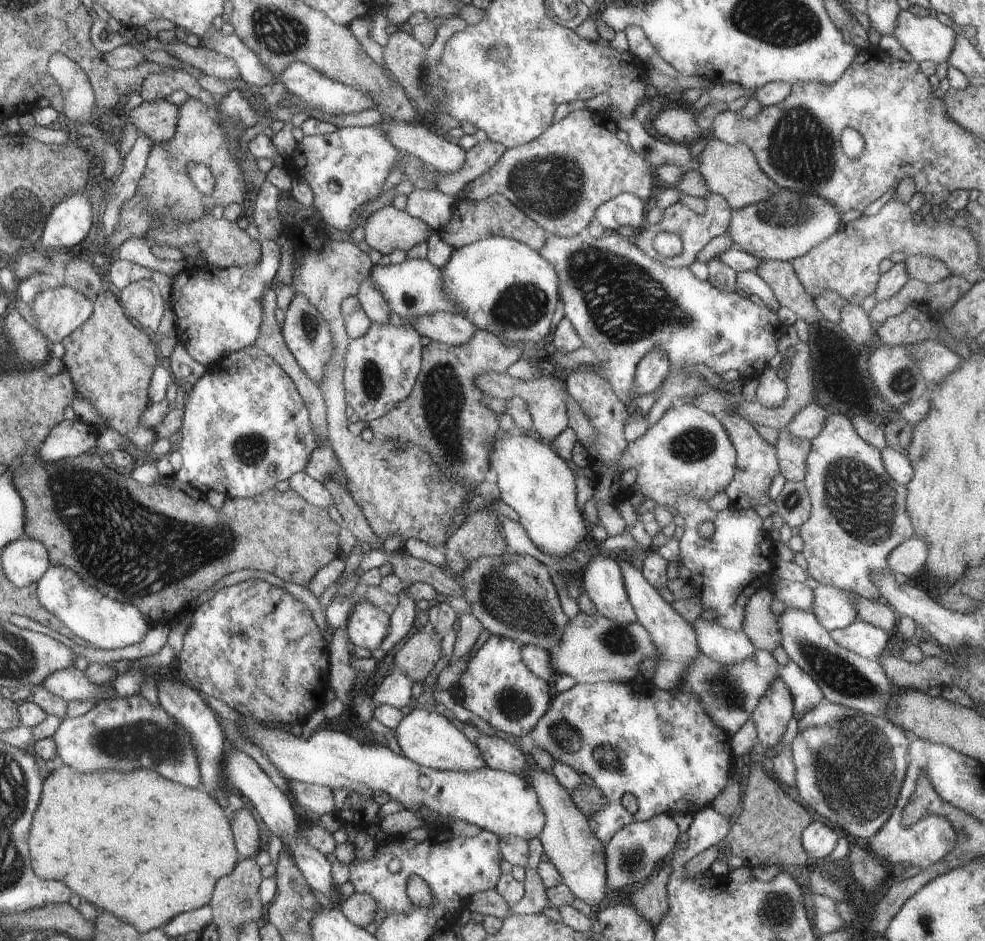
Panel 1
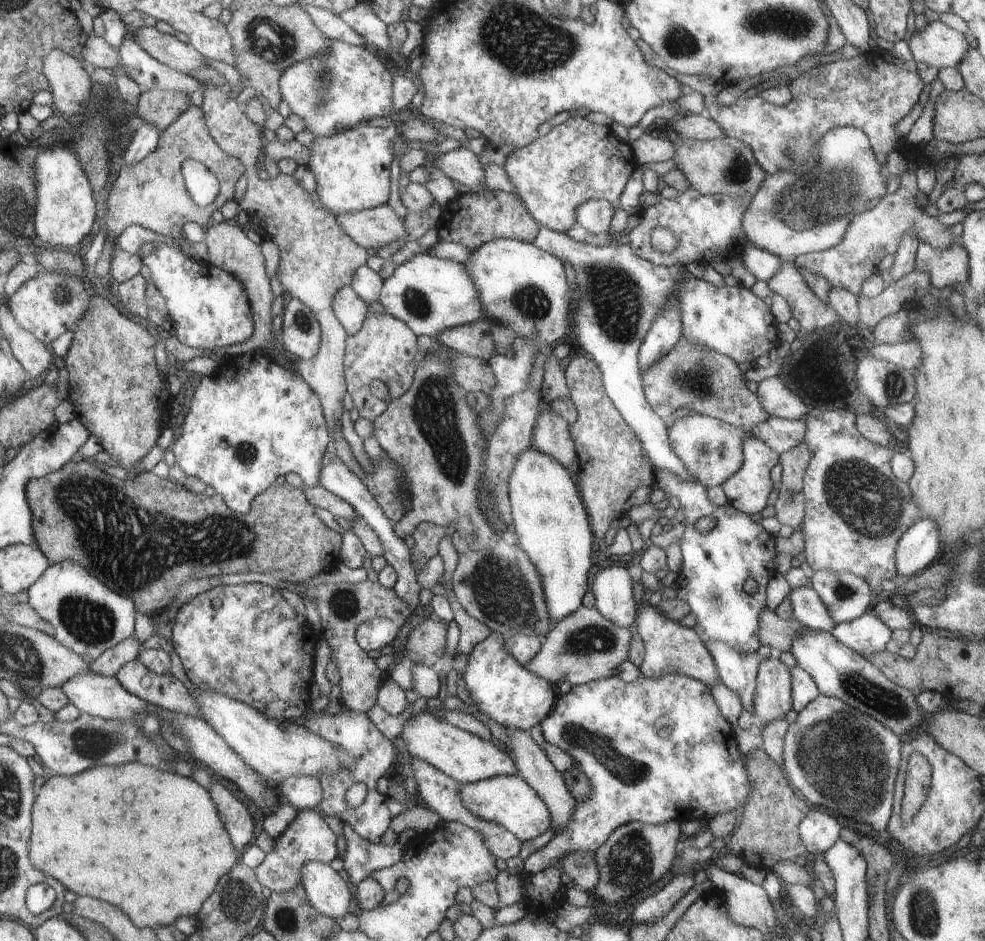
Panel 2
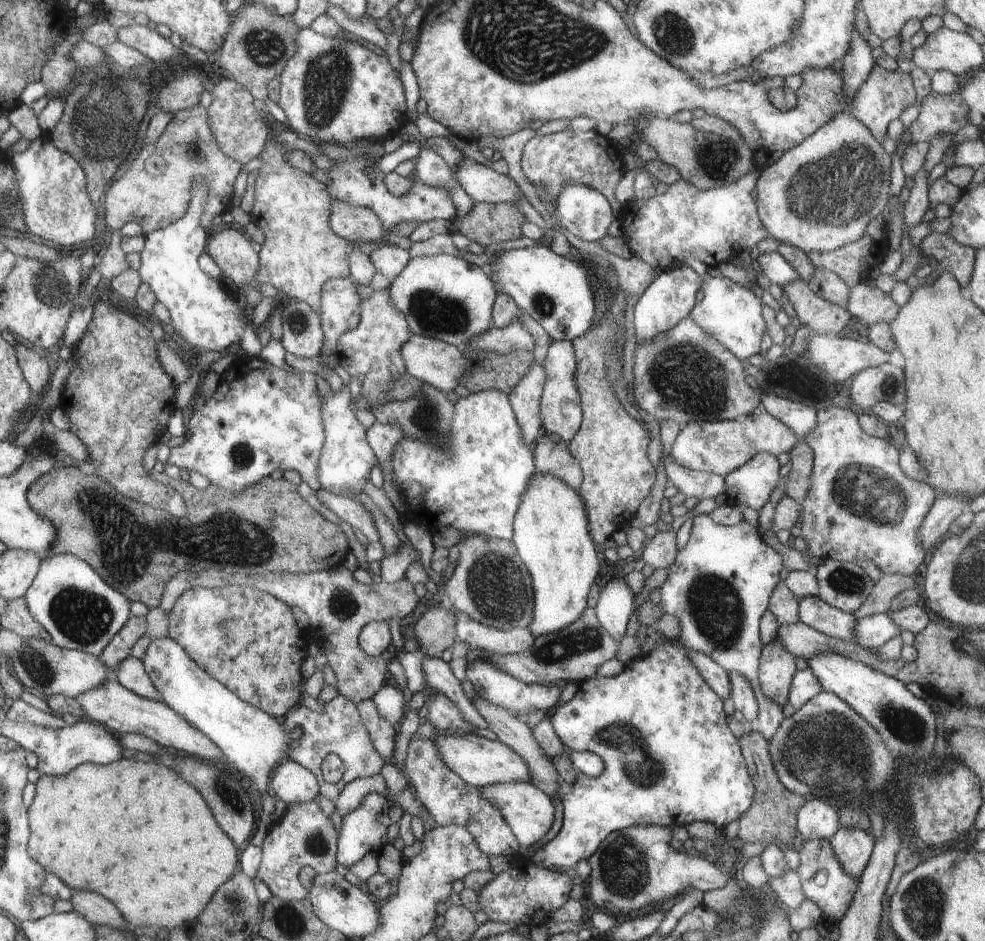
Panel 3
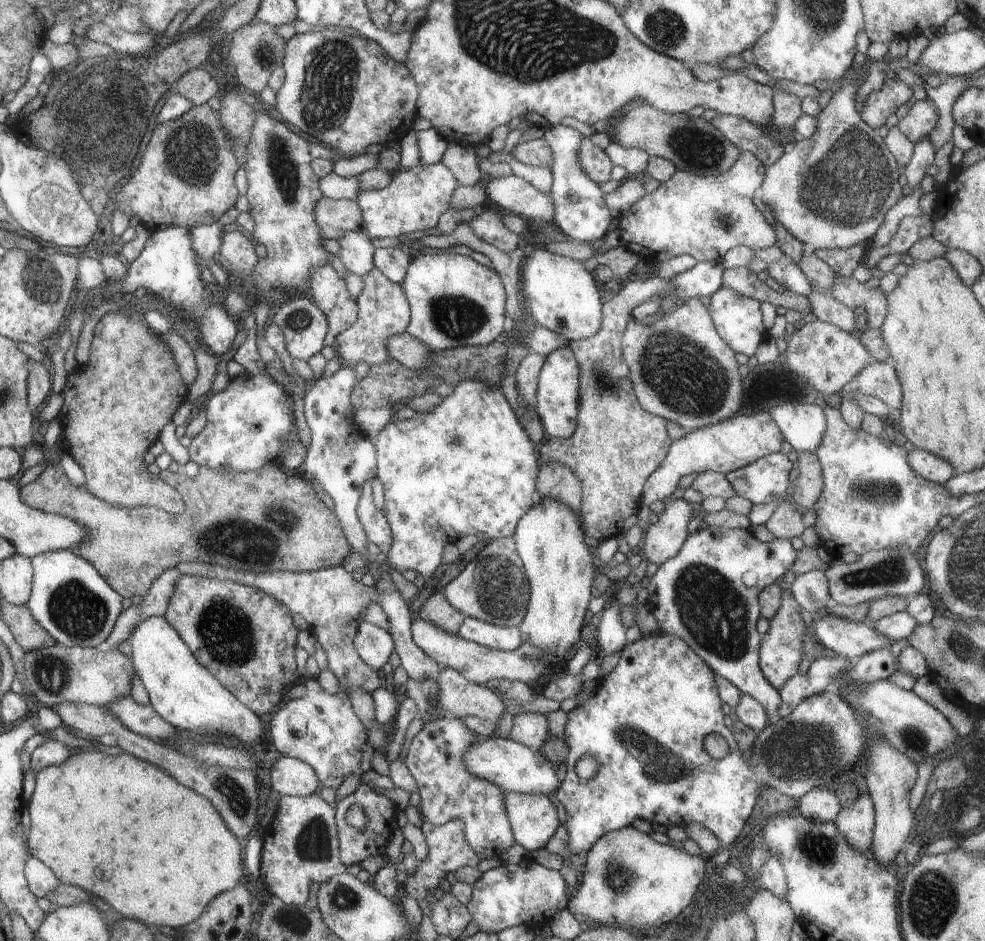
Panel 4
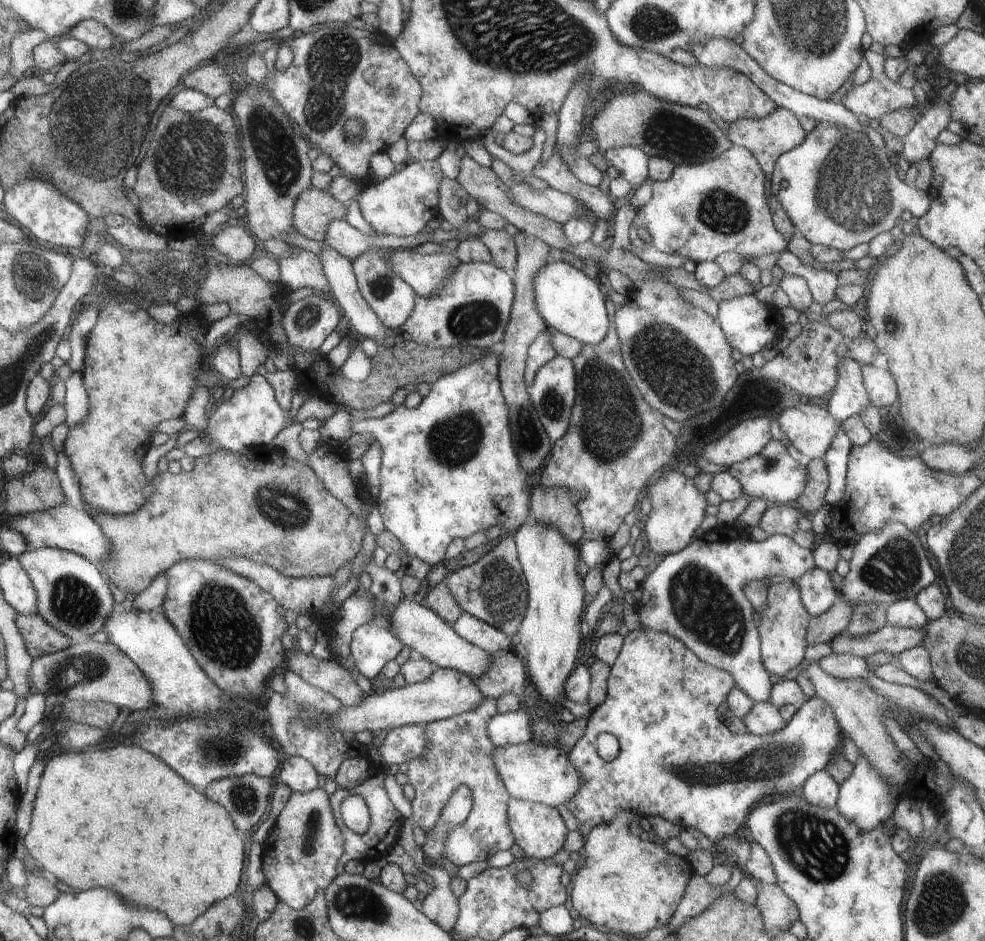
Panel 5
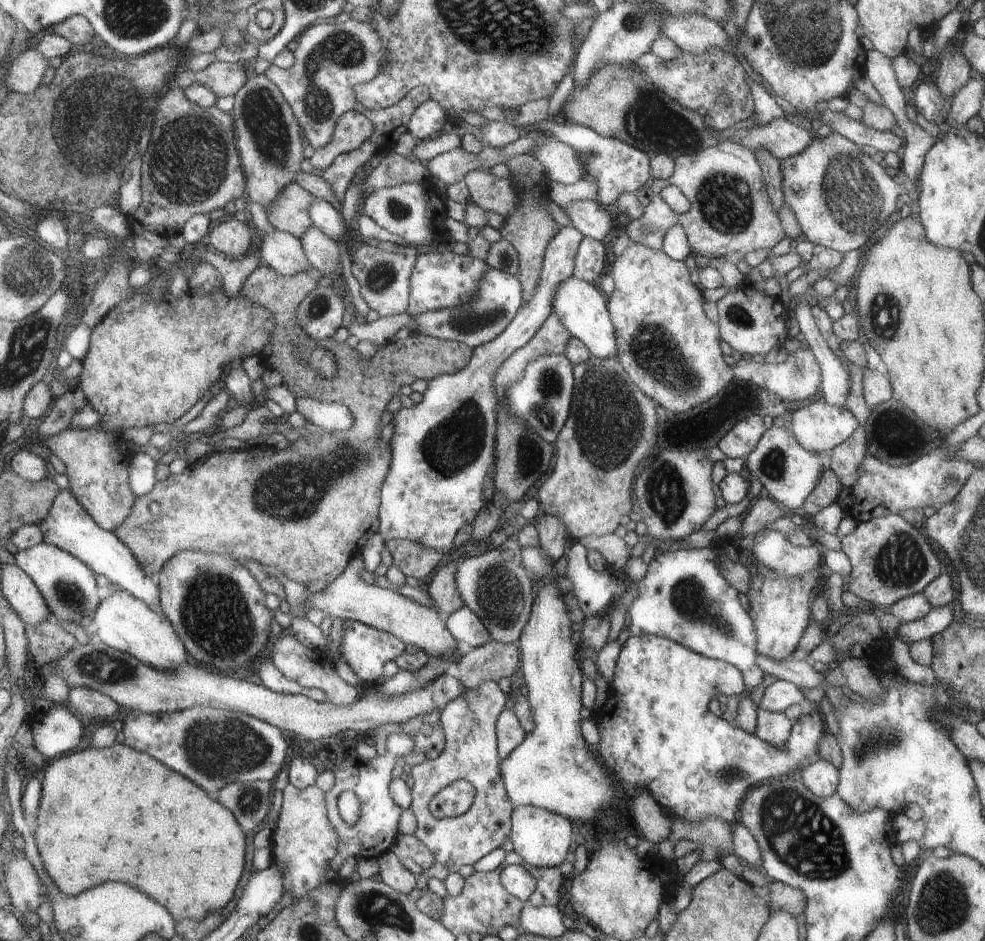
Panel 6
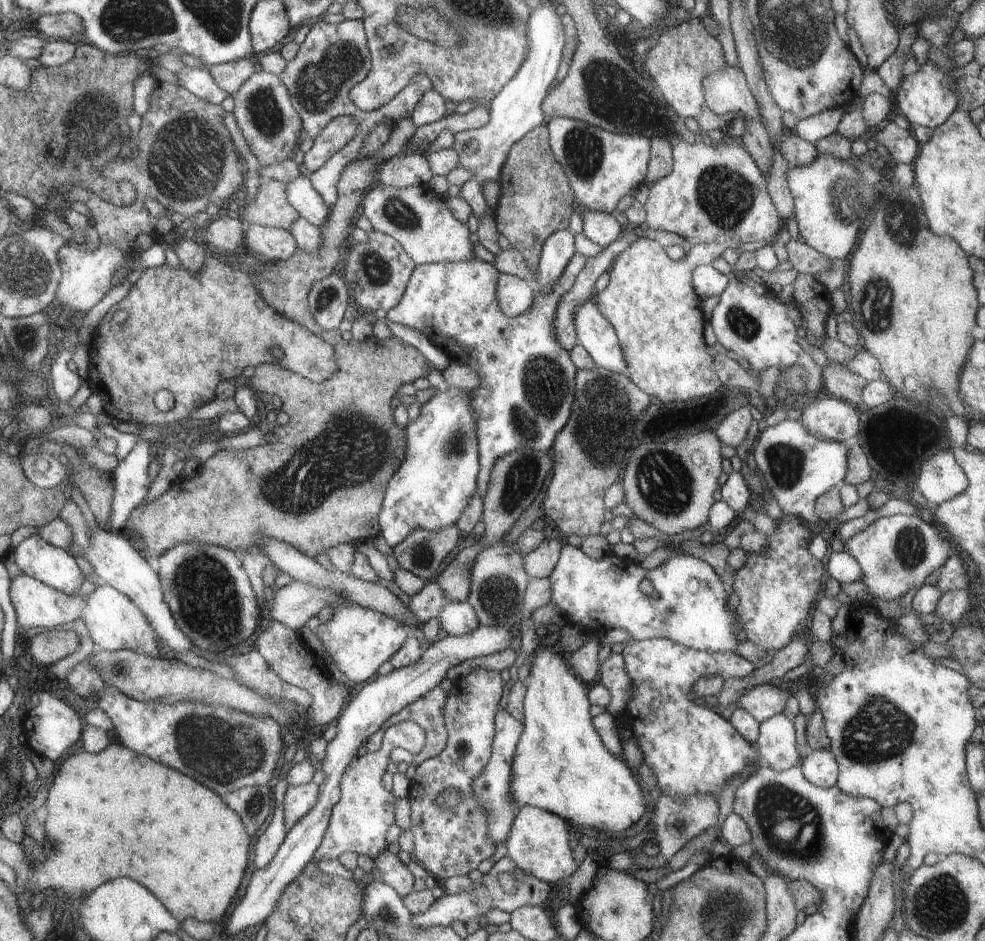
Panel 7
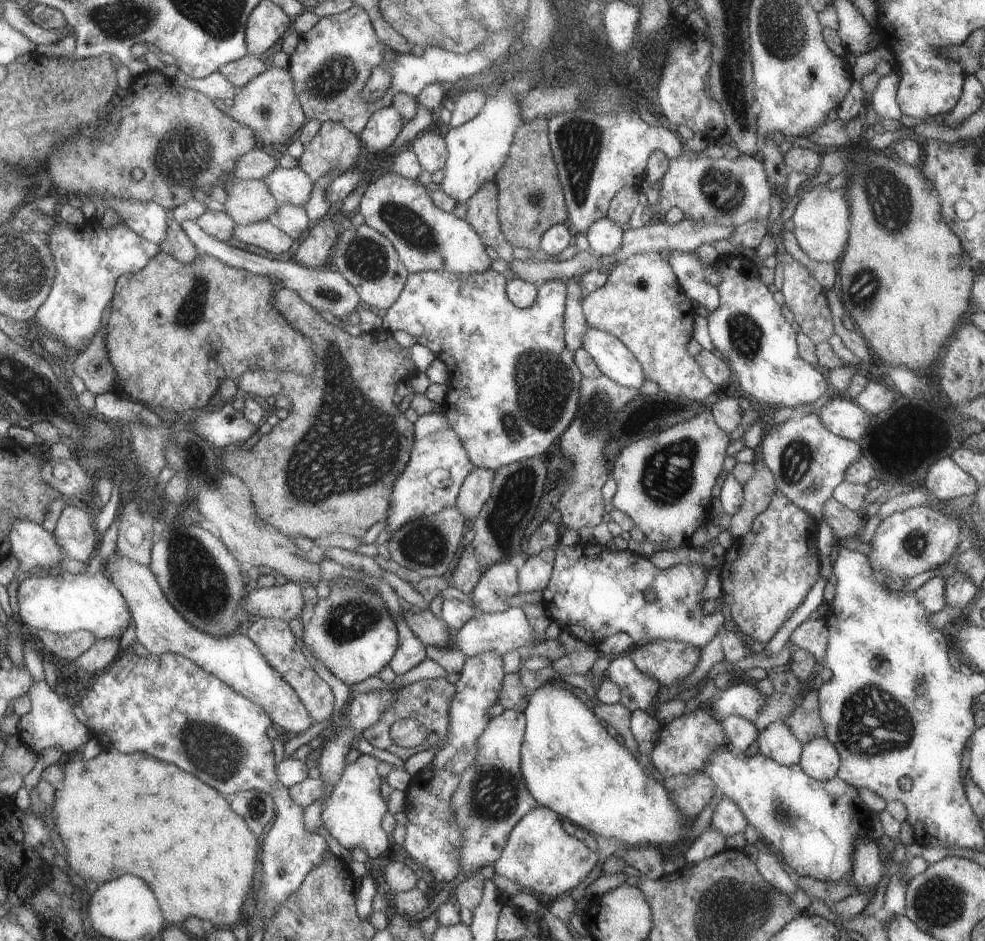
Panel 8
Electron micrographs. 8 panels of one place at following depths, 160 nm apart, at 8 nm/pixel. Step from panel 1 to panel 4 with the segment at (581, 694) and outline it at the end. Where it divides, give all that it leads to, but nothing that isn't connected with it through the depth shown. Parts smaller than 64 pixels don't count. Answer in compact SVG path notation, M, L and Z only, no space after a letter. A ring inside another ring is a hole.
M656 631L651 636L641 636L640 639L626 644L626 647L620 652L620 661L616 664L616 667L602 682L597 682L596 690L590 694L588 700L582 702L582 706L574 708L571 712L568 712L568 724L566 724L566 734L564 734L564 741L568 748L568 758L566 760L566 766L568 772L566 772L566 778L561 783L561 787L556 791L556 798L562 803L562 806L568 813L568 820L566 820L566 830L568 830L568 848L572 854L580 854L580 856L587 856L590 848L594 847L603 835L614 830L621 830L622 828L631 827L634 820L646 820L646 822L652 822L660 826L680 826L686 828L688 824L694 822L695 824L702 824L704 828L708 828L722 844L722 848L729 848L730 842L742 832L748 816L752 814L752 808L757 806L758 799L762 792L768 788L780 794L790 796L799 800L802 796L805 796L812 788L823 787L826 784L830 784L838 774L850 770L854 766L854 762L862 760L862 754L866 752L866 742L868 738L864 736L864 730L854 714L854 710L848 706L848 704L841 699L835 689L829 689L818 695L810 696L803 703L794 707L792 712L786 718L777 718L774 722L770 722L769 726L758 732L758 738L752 746L752 752L750 756L746 758L742 752L740 752L740 746L736 743L732 732L724 726L722 722L722 703L718 695L718 684L716 684L716 674L704 663L702 658L698 657L697 652L692 646L686 644L680 637L669 635L668 633L662 633ZM709 734L720 734L729 746L729 754L722 758L722 760L714 760L704 747L704 739ZM584 756L592 756L596 758L598 762L598 772L594 778L590 780L583 780L576 775L576 764L580 758Z

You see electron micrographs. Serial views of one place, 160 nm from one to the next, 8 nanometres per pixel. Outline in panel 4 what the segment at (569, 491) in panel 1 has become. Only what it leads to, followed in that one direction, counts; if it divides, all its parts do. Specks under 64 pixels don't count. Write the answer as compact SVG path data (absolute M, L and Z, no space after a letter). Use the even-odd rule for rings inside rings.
M541 498L522 516L513 538L524 562L530 590L528 611L520 625L521 636L525 643L564 661L567 658L564 654L582 632L588 602L592 598L590 588L596 578L594 556L584 542L578 515L561 501Z

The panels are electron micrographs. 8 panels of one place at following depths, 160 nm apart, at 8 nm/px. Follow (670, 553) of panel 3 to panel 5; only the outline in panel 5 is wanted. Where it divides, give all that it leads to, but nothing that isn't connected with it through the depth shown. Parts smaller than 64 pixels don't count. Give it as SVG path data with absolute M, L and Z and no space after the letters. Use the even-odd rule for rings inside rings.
M664 471L663 475L649 485L644 492L650 498L652 509L644 524L643 536L646 550L651 554L666 556L680 552L692 540L694 530L700 526L706 510L706 498L694 486L693 480L680 471Z

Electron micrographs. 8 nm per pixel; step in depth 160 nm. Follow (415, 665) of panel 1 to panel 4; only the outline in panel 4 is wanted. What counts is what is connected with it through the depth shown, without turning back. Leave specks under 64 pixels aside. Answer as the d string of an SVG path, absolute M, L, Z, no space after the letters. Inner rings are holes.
M433 589L432 596L426 600L426 604L421 609L419 618L426 622L432 622L434 626L438 626L450 634L457 634L461 625L465 623L465 614L453 608L442 591Z

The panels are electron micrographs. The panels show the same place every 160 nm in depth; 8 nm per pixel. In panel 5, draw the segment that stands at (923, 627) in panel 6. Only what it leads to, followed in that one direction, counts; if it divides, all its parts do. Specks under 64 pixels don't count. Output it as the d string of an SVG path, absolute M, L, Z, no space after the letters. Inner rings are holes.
M884 625L876 632L855 637L848 632L832 637L828 644L839 655L854 655L866 660L874 653L897 655L902 651L922 644L924 640L922 629L895 627Z

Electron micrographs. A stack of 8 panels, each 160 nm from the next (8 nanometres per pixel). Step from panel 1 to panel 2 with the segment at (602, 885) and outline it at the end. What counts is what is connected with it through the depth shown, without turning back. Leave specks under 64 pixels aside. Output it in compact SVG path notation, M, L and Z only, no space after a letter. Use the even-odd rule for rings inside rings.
M512 729L509 731L510 741L507 742L507 751L514 752L514 760L517 760L517 774L523 777L550 808L553 827L550 827L554 836L560 833L570 822L572 813L576 808L576 800L566 786L563 774L554 768L554 765L541 746L529 735L527 731ZM574 851L565 856L560 862L564 873L574 882L573 888L587 892L593 898L599 883L599 868L595 859L595 852Z

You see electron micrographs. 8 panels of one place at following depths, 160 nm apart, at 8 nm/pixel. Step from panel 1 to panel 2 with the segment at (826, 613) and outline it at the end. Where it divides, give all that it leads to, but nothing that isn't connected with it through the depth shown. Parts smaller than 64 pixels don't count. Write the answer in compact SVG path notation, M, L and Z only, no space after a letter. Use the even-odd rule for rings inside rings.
M816 571L809 585L818 593L836 625L863 615L873 594L862 577L846 571Z

